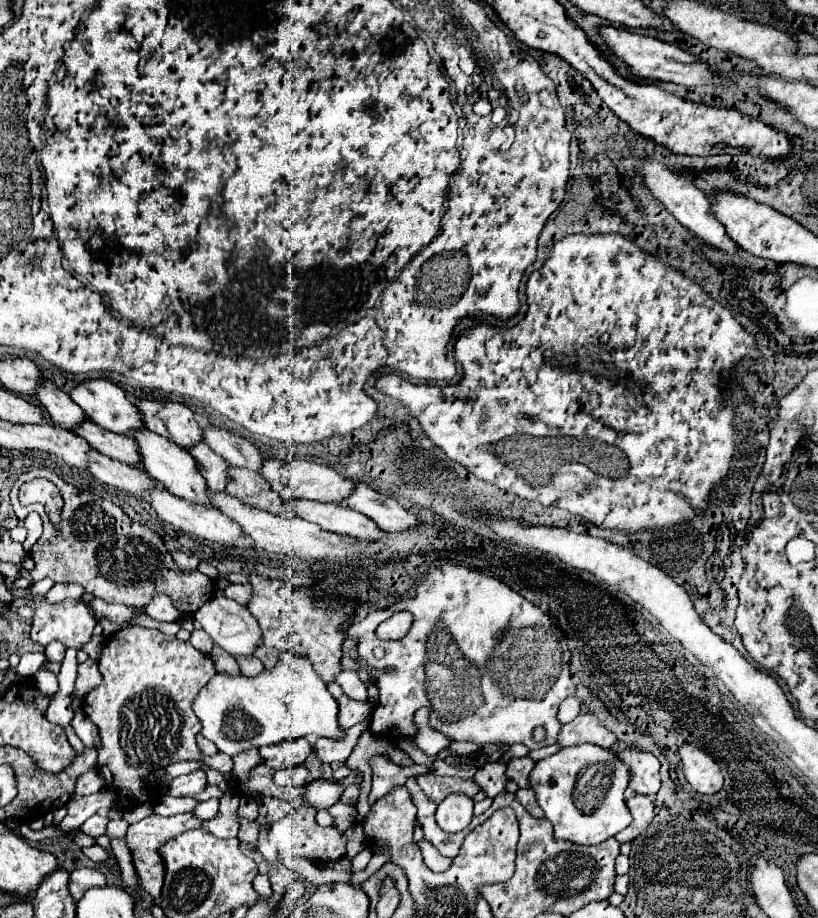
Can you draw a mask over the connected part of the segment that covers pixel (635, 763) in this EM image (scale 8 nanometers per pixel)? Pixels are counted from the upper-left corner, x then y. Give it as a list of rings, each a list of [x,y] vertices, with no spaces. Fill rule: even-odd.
[[[625,748],[619,758],[629,762],[631,778],[629,788],[635,794],[657,794],[661,778],[659,778],[659,760],[651,752],[639,752],[635,748]]]

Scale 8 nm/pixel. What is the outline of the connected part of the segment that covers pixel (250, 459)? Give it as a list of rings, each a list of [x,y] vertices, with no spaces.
[[[205,426],[203,432],[203,442],[215,452],[219,454],[225,462],[233,464],[233,466],[241,466],[241,468],[249,468],[257,472],[257,466],[261,466],[261,458],[265,458],[257,446],[253,446],[249,440],[231,434],[223,428],[217,426]]]

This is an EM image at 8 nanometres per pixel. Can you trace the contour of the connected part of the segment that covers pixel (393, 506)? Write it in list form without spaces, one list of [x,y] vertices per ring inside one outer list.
[[[355,482],[353,492],[345,498],[351,510],[357,510],[371,518],[385,532],[403,532],[417,526],[417,518],[401,508],[393,498],[373,490],[363,482]]]

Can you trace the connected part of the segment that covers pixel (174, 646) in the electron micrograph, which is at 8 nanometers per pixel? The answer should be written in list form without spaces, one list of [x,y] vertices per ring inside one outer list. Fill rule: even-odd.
[[[139,626],[123,628],[111,638],[107,638],[97,666],[103,676],[103,682],[83,698],[83,712],[91,716],[91,720],[99,726],[101,746],[97,750],[99,752],[97,768],[105,776],[105,784],[111,790],[117,790],[121,806],[131,808],[135,804],[151,800],[151,792],[147,792],[143,778],[153,774],[155,768],[181,760],[203,758],[201,750],[195,744],[195,736],[201,730],[201,724],[197,722],[191,704],[193,698],[197,696],[197,690],[201,690],[201,686],[205,686],[205,682],[209,682],[209,678],[215,674],[215,666],[209,654],[199,652],[189,642],[181,642],[175,636],[167,636],[157,628],[139,628]],[[123,710],[125,710],[125,744],[121,746]]]

